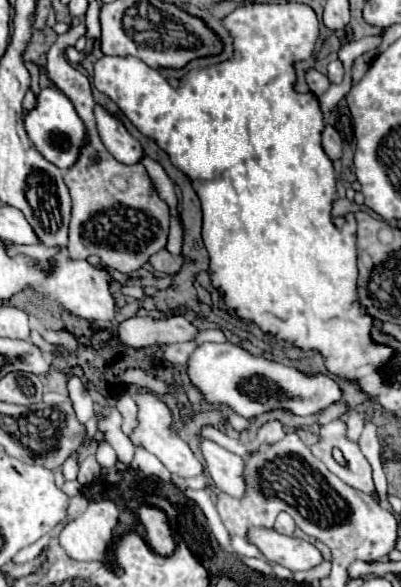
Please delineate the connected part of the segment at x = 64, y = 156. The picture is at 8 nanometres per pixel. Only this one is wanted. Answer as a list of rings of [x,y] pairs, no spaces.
[[[46,87],[40,91],[40,95],[36,97],[36,109],[24,115],[24,125],[34,147],[58,169],[70,169],[76,163],[82,145],[86,145],[88,141],[86,125],[78,117],[72,101],[60,89],[54,87]]]

